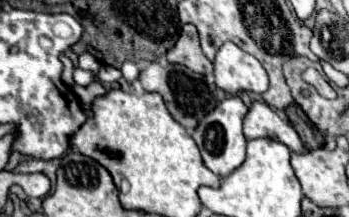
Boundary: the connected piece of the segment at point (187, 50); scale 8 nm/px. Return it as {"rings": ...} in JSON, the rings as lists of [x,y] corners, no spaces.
{"rings":[[[183,25],[181,37],[173,45],[173,49],[167,51],[167,59],[171,63],[179,63],[179,65],[185,65],[185,67],[193,69],[195,73],[205,75],[205,73],[213,71],[213,63],[201,51],[199,35],[197,35],[195,25]]]}

